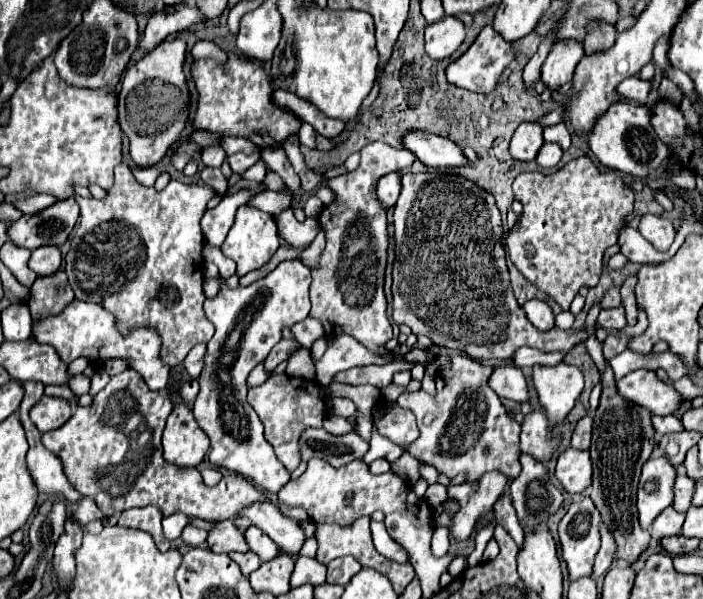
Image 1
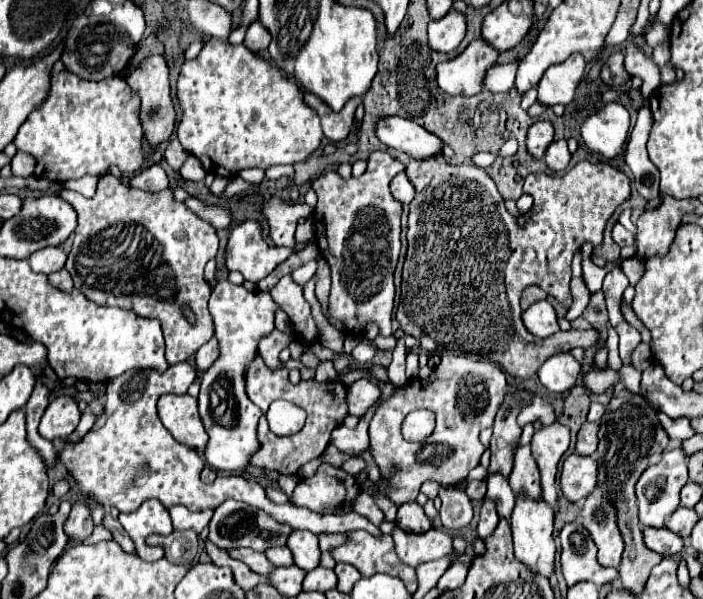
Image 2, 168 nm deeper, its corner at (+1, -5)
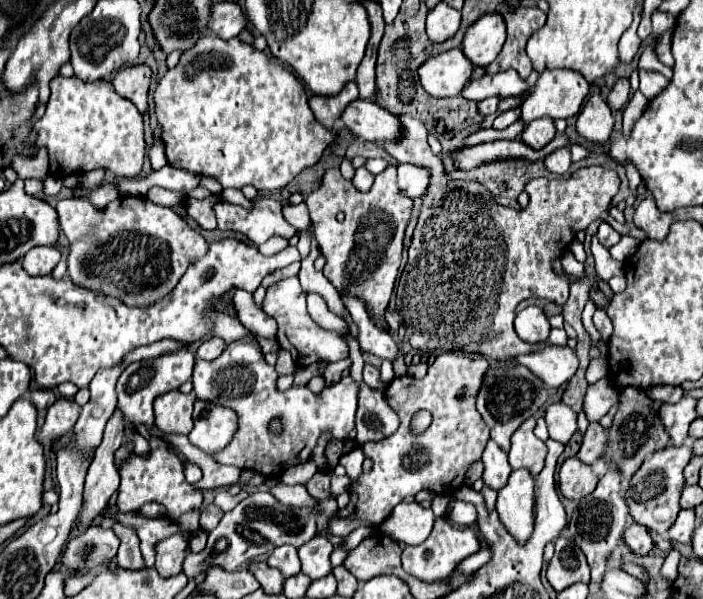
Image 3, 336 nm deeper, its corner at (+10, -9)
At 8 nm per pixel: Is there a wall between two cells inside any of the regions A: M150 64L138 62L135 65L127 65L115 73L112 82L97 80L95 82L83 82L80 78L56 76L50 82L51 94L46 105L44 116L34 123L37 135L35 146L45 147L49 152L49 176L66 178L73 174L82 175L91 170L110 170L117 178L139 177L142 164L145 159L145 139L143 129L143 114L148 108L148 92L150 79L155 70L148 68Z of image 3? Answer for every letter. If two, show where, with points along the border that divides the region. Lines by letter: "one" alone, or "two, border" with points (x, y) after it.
A: two, border (111, 82), (113, 89), (123, 97), (126, 97), (141, 113)

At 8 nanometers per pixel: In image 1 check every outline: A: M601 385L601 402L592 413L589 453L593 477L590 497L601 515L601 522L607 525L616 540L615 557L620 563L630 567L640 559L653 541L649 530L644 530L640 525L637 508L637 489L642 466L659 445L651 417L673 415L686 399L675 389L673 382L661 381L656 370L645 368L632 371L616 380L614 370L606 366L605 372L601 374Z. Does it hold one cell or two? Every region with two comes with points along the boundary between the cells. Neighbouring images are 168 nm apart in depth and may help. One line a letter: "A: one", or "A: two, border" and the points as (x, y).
A: two, border (617, 380), (616, 388), (624, 397), (644, 406), (653, 414)

